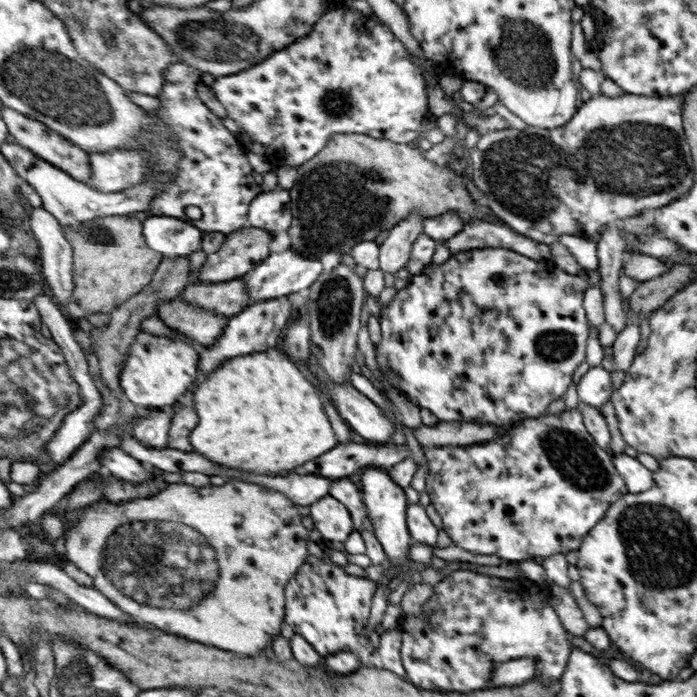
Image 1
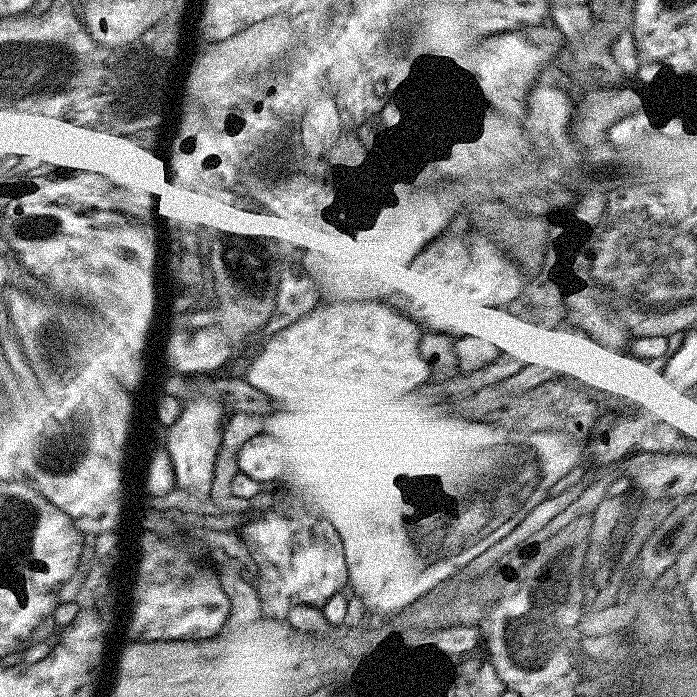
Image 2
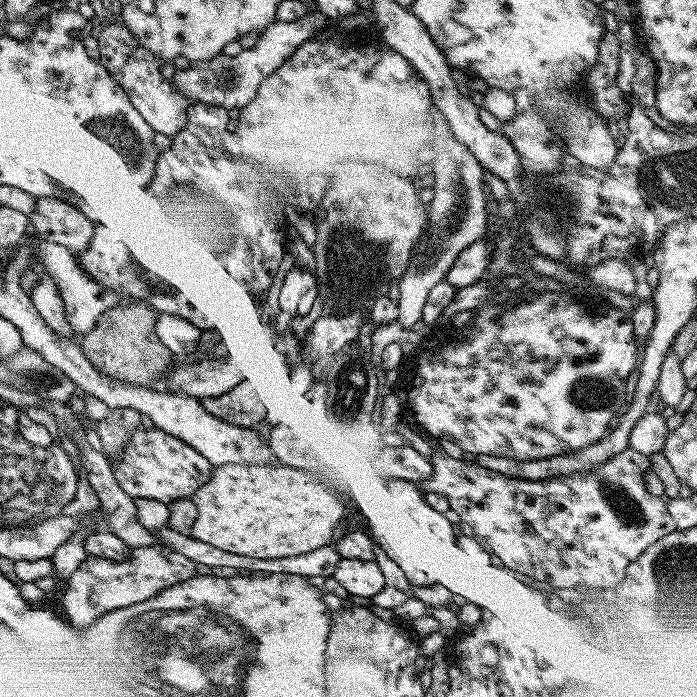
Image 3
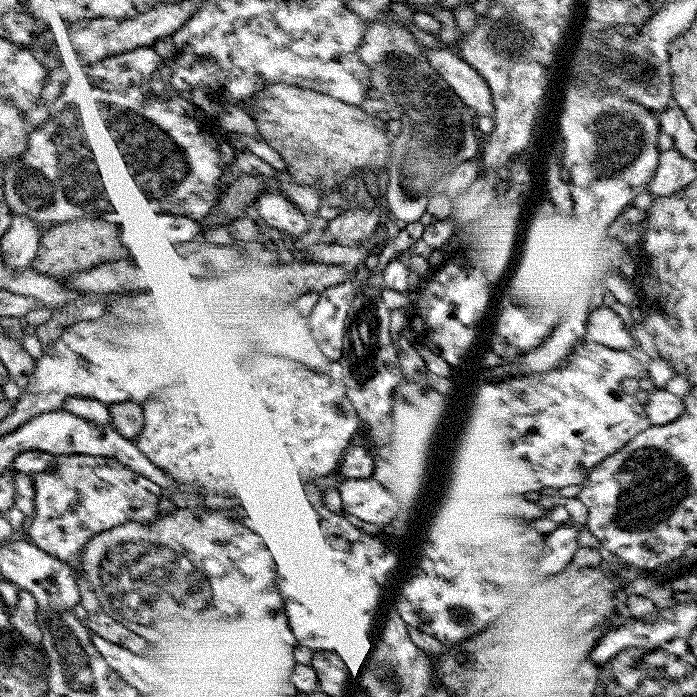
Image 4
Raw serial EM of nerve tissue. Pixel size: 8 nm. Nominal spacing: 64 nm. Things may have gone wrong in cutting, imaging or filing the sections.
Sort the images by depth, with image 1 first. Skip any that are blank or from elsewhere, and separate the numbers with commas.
1, 2, 3, 4

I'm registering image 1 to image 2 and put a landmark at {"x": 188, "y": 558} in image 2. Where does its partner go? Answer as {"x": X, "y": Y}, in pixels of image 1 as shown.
{"x": 417, "y": 612}

